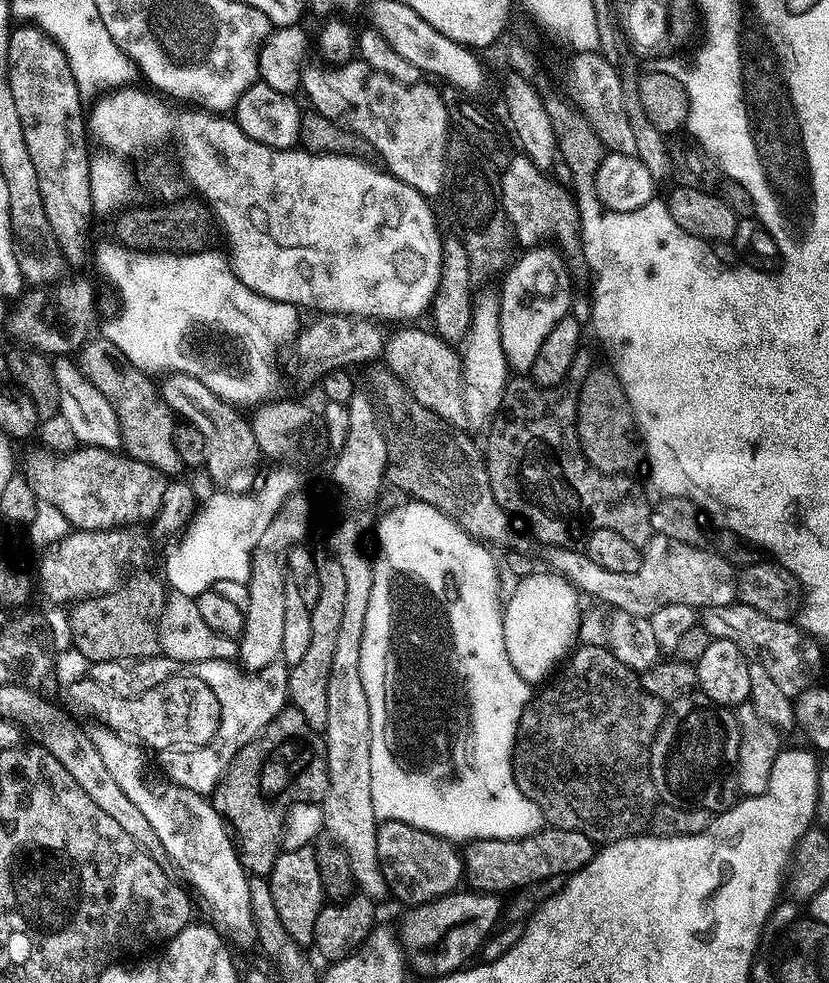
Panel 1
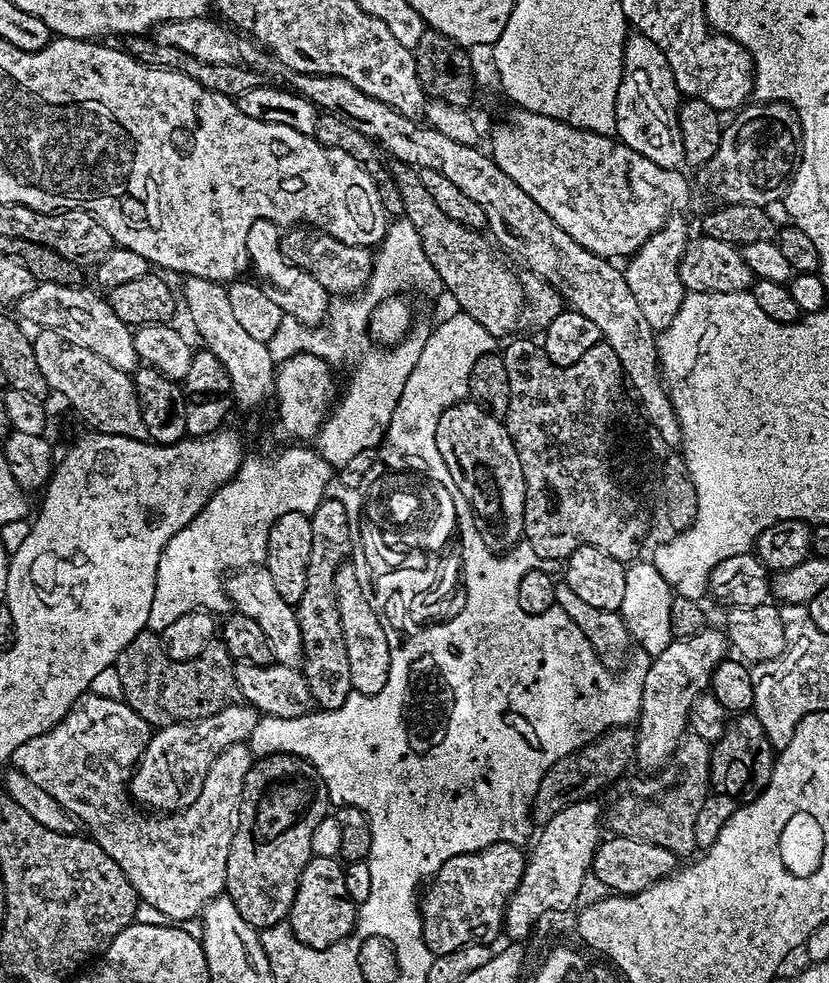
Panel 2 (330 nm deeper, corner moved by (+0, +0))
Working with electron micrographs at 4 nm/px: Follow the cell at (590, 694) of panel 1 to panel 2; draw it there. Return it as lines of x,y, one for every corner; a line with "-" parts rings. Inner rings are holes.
689,731
680,737
672,756
663,768
651,774
640,774
644,776
636,776
633,780
621,779
615,785
616,793
613,794
608,808
606,804
602,812
607,831
662,846
677,858
691,857
697,851
694,821
698,818
698,810
702,810
705,796
710,792
709,781
700,780
700,775
710,773
712,761
712,749
705,744
698,734
-
699,748
702,748
701,752
696,752

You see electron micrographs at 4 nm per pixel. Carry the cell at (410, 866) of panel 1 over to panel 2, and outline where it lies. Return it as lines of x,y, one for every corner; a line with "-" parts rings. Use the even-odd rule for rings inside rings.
497,842
477,852
458,854
436,871
418,900
422,934
433,956
450,954
458,946
492,942
501,935
504,908
520,884
525,859
521,845

